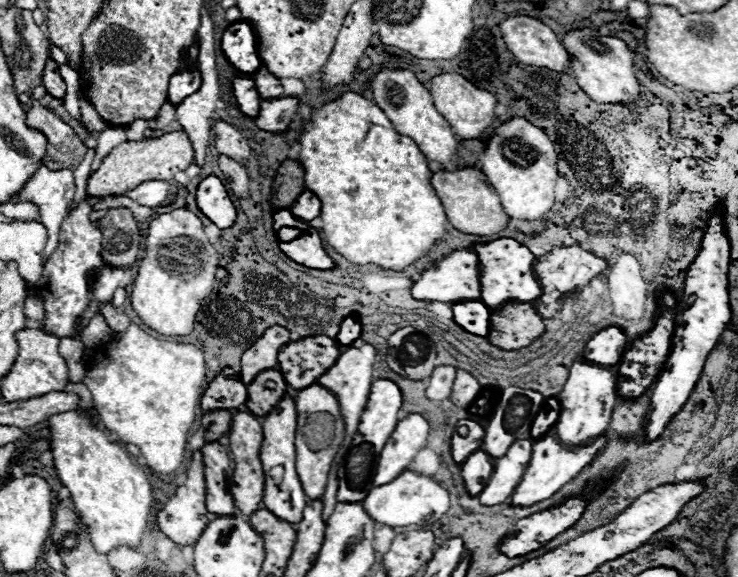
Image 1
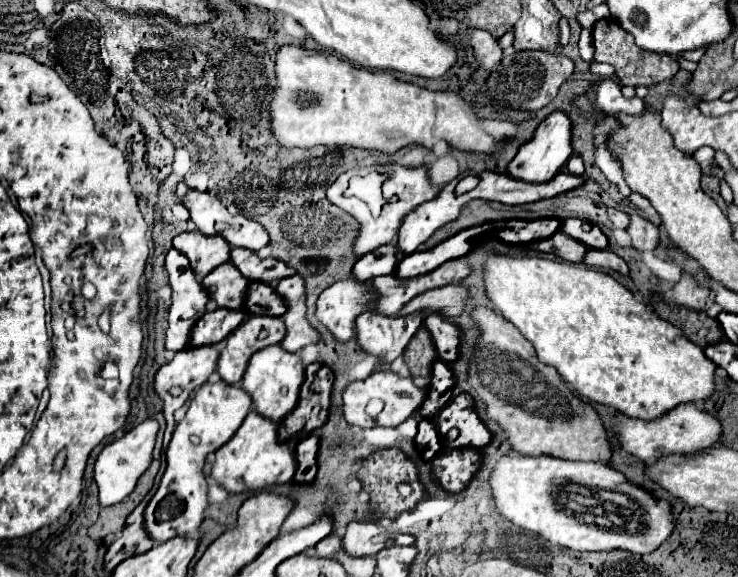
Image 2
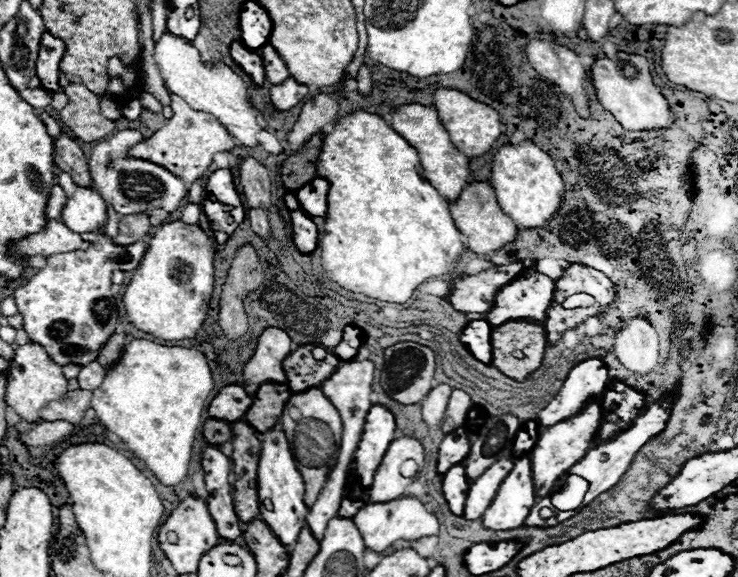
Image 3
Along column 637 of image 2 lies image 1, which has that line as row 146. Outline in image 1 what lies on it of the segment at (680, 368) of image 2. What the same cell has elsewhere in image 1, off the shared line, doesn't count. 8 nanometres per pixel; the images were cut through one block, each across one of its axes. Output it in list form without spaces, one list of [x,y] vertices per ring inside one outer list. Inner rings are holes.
[[[342,92],[310,116],[302,126],[298,144],[298,160],[302,168],[306,168],[306,190],[316,192],[322,202],[322,238],[352,264],[372,262],[388,270],[404,270],[424,256],[436,240],[444,238],[446,214],[440,198],[432,190],[430,168],[426,166],[424,154],[414,140],[394,130],[388,116],[372,100],[356,92]]]

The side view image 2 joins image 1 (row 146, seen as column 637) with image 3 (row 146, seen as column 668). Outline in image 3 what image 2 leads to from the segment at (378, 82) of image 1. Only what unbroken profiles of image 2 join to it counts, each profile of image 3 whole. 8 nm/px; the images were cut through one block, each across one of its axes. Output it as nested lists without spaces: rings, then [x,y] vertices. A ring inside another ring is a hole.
[[[404,104],[404,108],[396,108],[392,112],[392,128],[404,136],[404,140],[408,140],[408,144],[412,148],[416,148],[420,164],[424,168],[424,176],[430,180],[430,184],[448,200],[454,202],[462,190],[468,184],[468,176],[470,176],[470,160],[468,156],[464,156],[460,150],[456,150],[456,146],[450,142],[448,132],[444,130],[438,112],[434,108],[428,106],[416,106],[416,104]]]

